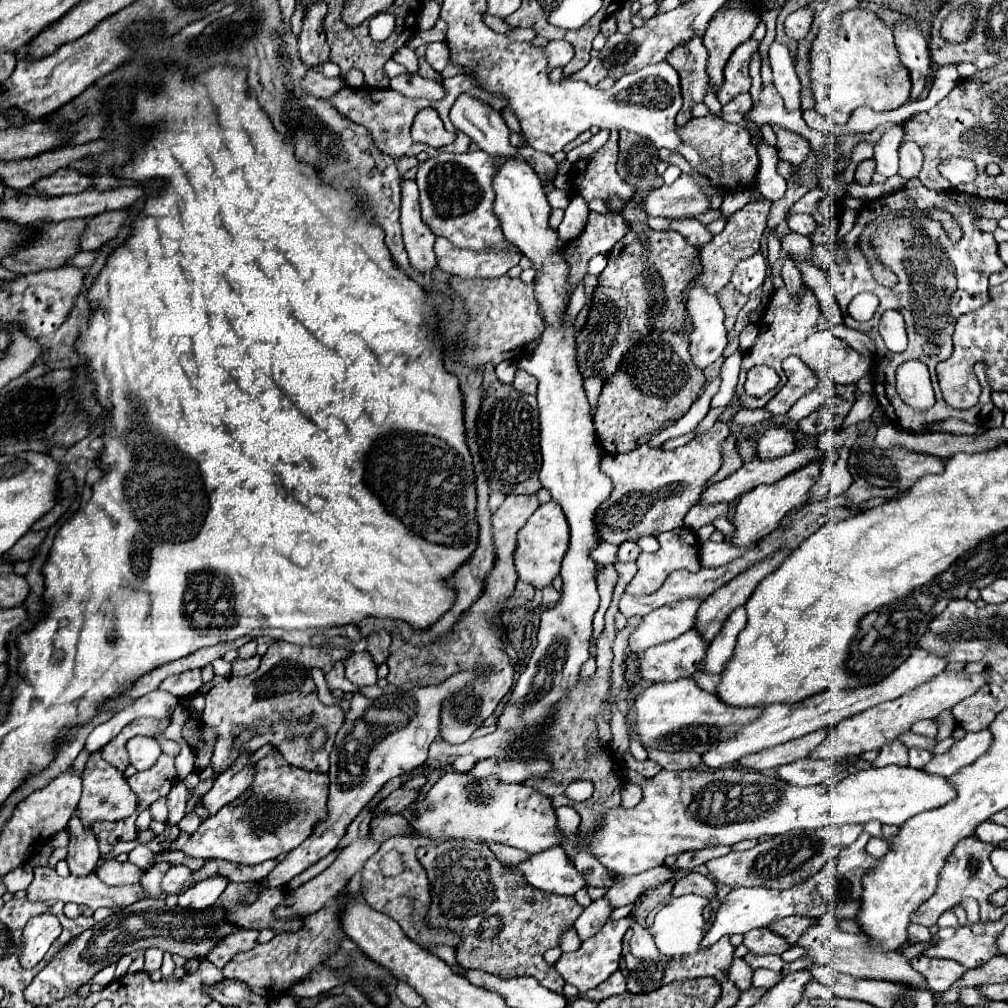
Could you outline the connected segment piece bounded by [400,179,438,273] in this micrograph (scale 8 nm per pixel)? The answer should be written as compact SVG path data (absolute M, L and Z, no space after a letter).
M404 179L400 189L402 189L402 235L410 257L410 265L420 273L430 273L432 269L438 267L436 255L432 251L436 237L420 217L416 183Z

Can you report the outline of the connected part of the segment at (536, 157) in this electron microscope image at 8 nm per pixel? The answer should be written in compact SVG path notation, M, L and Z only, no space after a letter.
M528 145L524 147L524 149L520 149L520 155L522 155L522 159L538 173L538 177L542 179L542 183L546 185L550 179L554 179L554 175L556 175L556 161L554 161L554 157L552 155L548 155L548 153L538 153L538 151L534 151L534 149L530 149Z

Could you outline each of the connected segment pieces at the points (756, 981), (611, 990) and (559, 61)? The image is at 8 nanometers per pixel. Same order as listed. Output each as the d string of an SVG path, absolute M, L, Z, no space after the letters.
M756 969L756 971L754 971L754 977L752 977L752 985L754 985L754 987L766 987L766 989L770 989L770 987L776 985L780 979L782 979L782 975L776 973L776 971Z
M616 971L614 975L610 975L610 979L600 983L596 989L588 991L586 997L594 999L594 1001L602 1001L602 999L608 999L608 995L620 995L624 991L626 991L626 979L620 971Z
M550 41L546 45L546 53L548 53L548 67L552 71L554 67L564 67L570 63L570 59L574 57L574 47L568 41Z

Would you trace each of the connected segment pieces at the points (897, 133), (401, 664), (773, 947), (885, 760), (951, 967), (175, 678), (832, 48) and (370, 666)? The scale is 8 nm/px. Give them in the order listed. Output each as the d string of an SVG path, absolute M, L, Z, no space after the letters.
M892 125L874 145L874 159L878 173L892 177L898 173L898 143L902 141L902 125Z
M508 495L500 509L494 513L494 537L496 537L496 547L498 547L498 559L494 563L494 571L490 571L486 579L486 595L462 615L460 625L454 627L452 635L442 639L440 643L416 649L408 643L404 643L398 635L392 637L390 645L390 657L388 657L388 683L390 685L404 685L412 683L416 687L428 687L428 685L438 685L452 677L456 671L466 671L466 669L484 669L484 675L472 681L466 689L464 695L454 695L442 703L442 713L440 713L440 735L446 743L464 743L472 737L476 729L482 727L482 723L496 711L498 703L504 699L506 693L510 693L514 685L514 667L510 663L510 657L504 651L504 641L506 641L506 629L494 623L494 617L500 617L508 597L514 593L518 575L514 569L514 551L516 551L516 535L528 521L528 517L538 509L540 501L536 495Z
M766 927L744 933L744 945L748 947L750 953L758 953L758 955L770 955L770 953L782 955L784 951L790 949L786 939L782 939L780 935L772 935L772 931Z
M900 741L882 747L882 767L884 765L900 765L900 767L908 765L908 747L902 745Z
M918 955L912 959L912 967L924 975L926 985L936 991L936 993L944 993L950 989L950 985L954 985L962 973L966 971L958 961L952 959L930 959L926 955Z
M190 669L190 671L184 671L180 675L172 675L172 677L166 677L160 685L160 689L176 689L176 687L182 687L186 691L198 691L202 687L202 679L200 679L200 669Z
M860 7L852 11L844 11L840 17L832 21L830 29L828 27L820 29L810 49L810 79L816 97L814 109L838 125L844 125L850 119L852 111L862 105L868 105L874 111L890 111L890 109L898 109L910 97L910 77L906 73L906 67L898 63L898 53L892 41L890 27L884 21L880 21L874 11Z
M358 651L352 653L350 659L344 661L346 667L346 679L352 681L356 687L364 687L364 685L376 685L376 665L370 657L368 651Z

